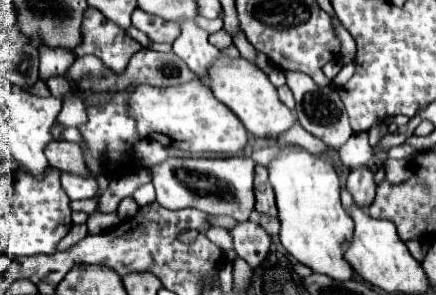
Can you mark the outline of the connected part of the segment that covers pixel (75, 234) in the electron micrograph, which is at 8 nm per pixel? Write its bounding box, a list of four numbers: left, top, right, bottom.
[58,224,88,250]

